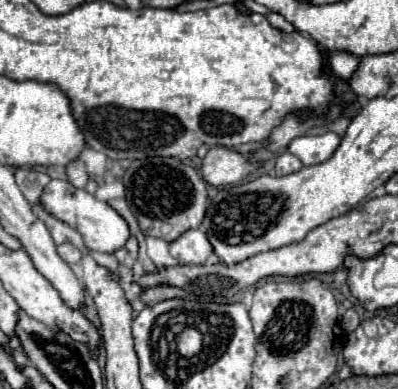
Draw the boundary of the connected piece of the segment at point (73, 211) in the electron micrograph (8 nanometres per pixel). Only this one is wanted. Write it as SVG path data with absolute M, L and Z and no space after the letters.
M53 179L43 195L41 195L41 205L45 207L45 211L49 211L53 217L65 221L67 225L71 225L73 229L77 229L83 239L85 245L91 251L99 251L99 253L115 253L117 249L121 249L127 239L131 237L129 233L129 225L125 223L125 219L121 219L121 215L117 215L117 211L113 207L109 207L103 201L97 201L91 193L87 193L85 189L75 189L69 181L61 181L61 179Z

